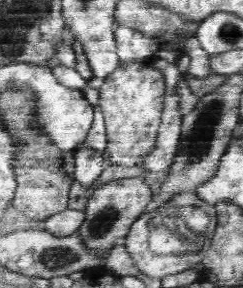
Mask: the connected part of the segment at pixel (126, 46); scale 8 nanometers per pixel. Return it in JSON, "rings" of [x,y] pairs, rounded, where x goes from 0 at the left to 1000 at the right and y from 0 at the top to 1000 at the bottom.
{"rings":[[[473,87],[469,128],[481,142],[481,188],[494,226],[519,215],[572,215],[626,194],[646,156],[613,125],[514,87]]]}

